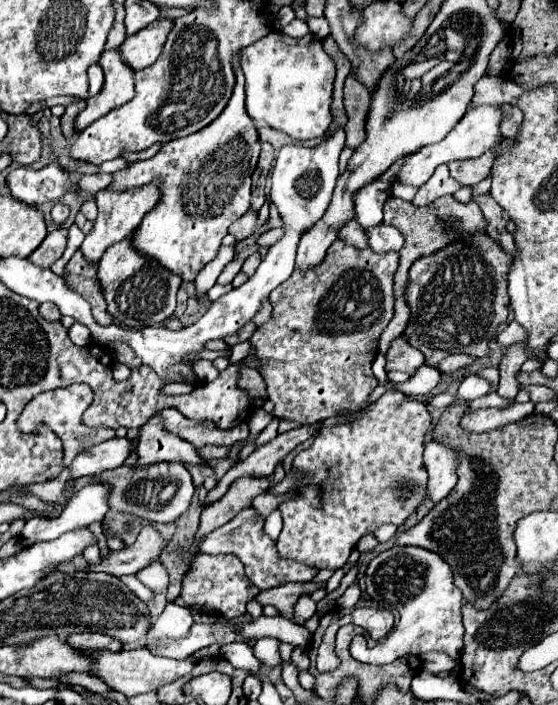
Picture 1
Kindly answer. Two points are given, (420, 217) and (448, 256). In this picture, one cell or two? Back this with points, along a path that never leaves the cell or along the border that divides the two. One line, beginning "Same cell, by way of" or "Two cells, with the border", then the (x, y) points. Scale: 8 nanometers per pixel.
Two cells, with the border (407, 289), (409, 269), (419, 257), (441, 250), (444, 246), (465, 239), (477, 231), (486, 232)

